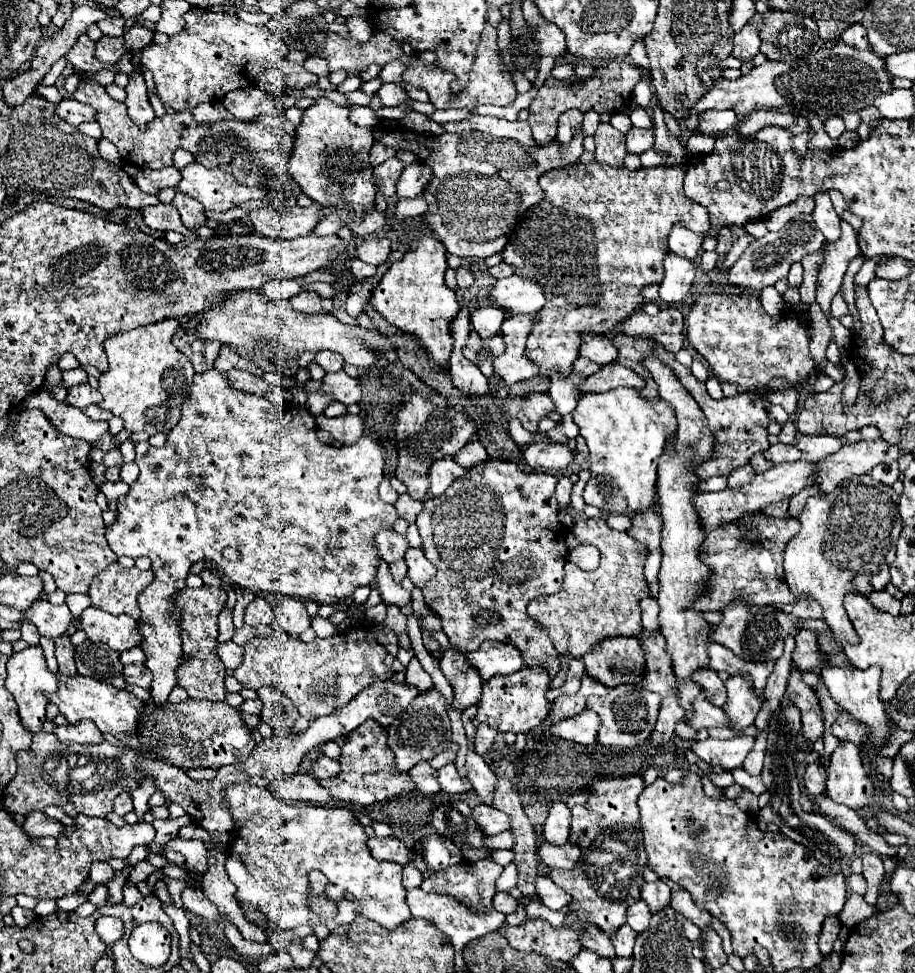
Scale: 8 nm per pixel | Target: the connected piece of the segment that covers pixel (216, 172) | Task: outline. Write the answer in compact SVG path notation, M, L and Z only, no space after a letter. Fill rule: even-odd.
M193 162L181 170L179 190L197 198L205 210L227 212L243 202L261 200L261 190L251 190L235 182L235 176L223 168L205 168L199 162Z

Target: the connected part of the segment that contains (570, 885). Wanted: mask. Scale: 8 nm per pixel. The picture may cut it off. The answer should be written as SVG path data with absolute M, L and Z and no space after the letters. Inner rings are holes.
M629 776L629 778L607 778L607 780L599 780L593 786L587 786L583 790L579 790L577 794L571 794L567 800L567 806L571 810L571 832L569 832L569 840L579 844L583 854L579 860L579 866L573 870L549 870L549 878L565 888L567 894L573 896L571 908L577 908L573 912L573 916L577 916L579 920L575 922L577 928L579 924L595 924L599 926L605 934L613 934L621 924L625 924L625 912L627 908L639 900L639 886L643 884L643 876L641 876L641 866L647 864L647 856L645 856L645 848L643 848L643 836L641 836L641 828L639 828L639 810L637 810L637 798L645 788L645 780L643 776Z

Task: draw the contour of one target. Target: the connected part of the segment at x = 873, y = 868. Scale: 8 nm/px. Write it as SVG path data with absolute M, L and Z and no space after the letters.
M863 854L863 878L867 882L867 892L865 892L865 902L867 904L877 904L877 894L879 886L883 882L885 870L883 870L883 858L879 854Z

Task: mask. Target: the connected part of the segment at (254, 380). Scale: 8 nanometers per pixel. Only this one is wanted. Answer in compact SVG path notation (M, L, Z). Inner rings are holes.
M229 370L225 372L227 380L231 382L231 388L239 390L239 392L247 392L247 394L265 394L269 392L269 384L265 380L261 380L259 376L253 376L245 370Z

